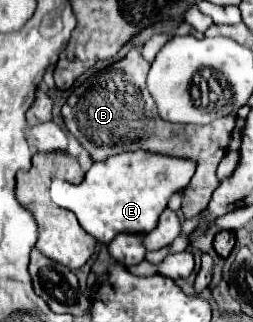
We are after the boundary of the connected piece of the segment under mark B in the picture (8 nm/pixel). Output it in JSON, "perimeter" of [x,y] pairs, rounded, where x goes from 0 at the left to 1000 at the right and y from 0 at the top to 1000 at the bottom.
{"perimeter":[[[506,161],[498,180],[451,199],[451,248],[419,230],[387,230],[379,248],[285,273],[261,323],[245,329],[245,360],[261,398],[300,422],[300,435],[348,466],[372,497],[419,497],[427,484],[514,472],[514,466],[593,466],[664,484],[751,484],[783,503],[775,540],[727,584],[735,615],[719,627],[719,658],[735,677],[775,671],[830,627],[838,596],[862,584],[854,522],[893,478],[901,416],[925,404],[933,354],[846,373],[814,391],[767,385],[680,385],[617,354],[617,329],[577,280],[577,224],[585,199],[553,180],[545,161]]]}

